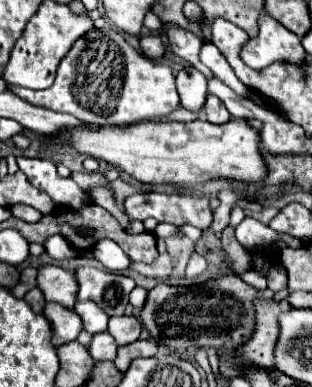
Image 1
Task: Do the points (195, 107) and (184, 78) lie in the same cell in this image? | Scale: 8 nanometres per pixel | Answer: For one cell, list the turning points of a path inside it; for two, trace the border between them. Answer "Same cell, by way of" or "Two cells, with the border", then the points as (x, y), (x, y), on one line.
Same cell, by way of (190, 93)

